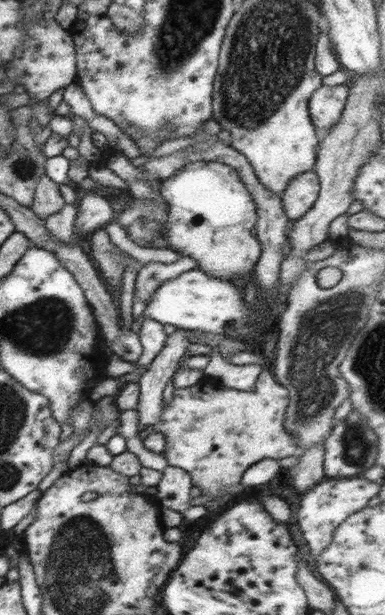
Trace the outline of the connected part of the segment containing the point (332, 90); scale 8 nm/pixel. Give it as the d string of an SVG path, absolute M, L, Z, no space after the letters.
M347 85L322 86L309 99L308 112L316 128L329 130L339 119L345 108L350 88Z

